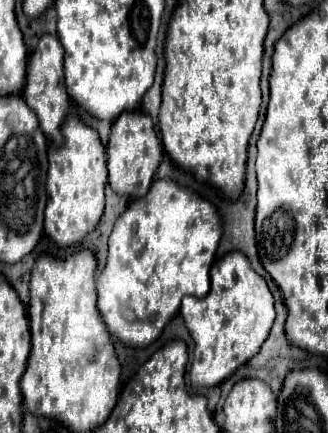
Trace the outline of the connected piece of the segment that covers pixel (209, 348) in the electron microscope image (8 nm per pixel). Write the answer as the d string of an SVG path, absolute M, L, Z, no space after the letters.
M232 251L224 255L220 261L214 263L210 269L210 291L206 297L184 297L180 313L184 317L184 323L194 339L194 357L192 357L192 367L190 367L190 383L194 387L214 387L220 385L226 377L230 377L240 365L244 365L248 359L252 359L262 343L266 341L270 327L274 323L276 311L274 311L274 299L272 293L264 281L252 267L246 255L240 251Z

